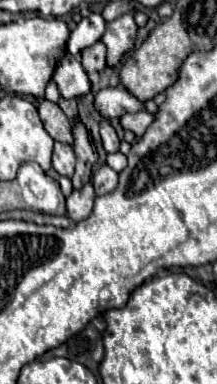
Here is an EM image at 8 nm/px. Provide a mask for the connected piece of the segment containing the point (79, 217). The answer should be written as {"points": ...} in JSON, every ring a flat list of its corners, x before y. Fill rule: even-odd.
{"points":[[91,183,83,185,79,191,73,191,67,197,67,215,69,215,69,219,71,221,83,221,93,211,93,201,95,201,95,193,93,193]]}

